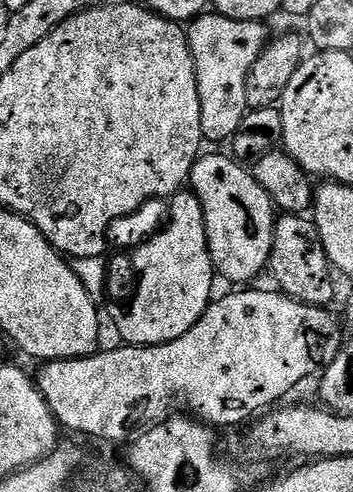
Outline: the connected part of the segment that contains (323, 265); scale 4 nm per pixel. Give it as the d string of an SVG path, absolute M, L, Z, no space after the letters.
M285 213L276 217L269 274L275 277L274 285L282 293L304 302L306 306L327 308L335 298L335 282L331 279L333 267L325 252L325 244L321 244L321 236L310 217Z

